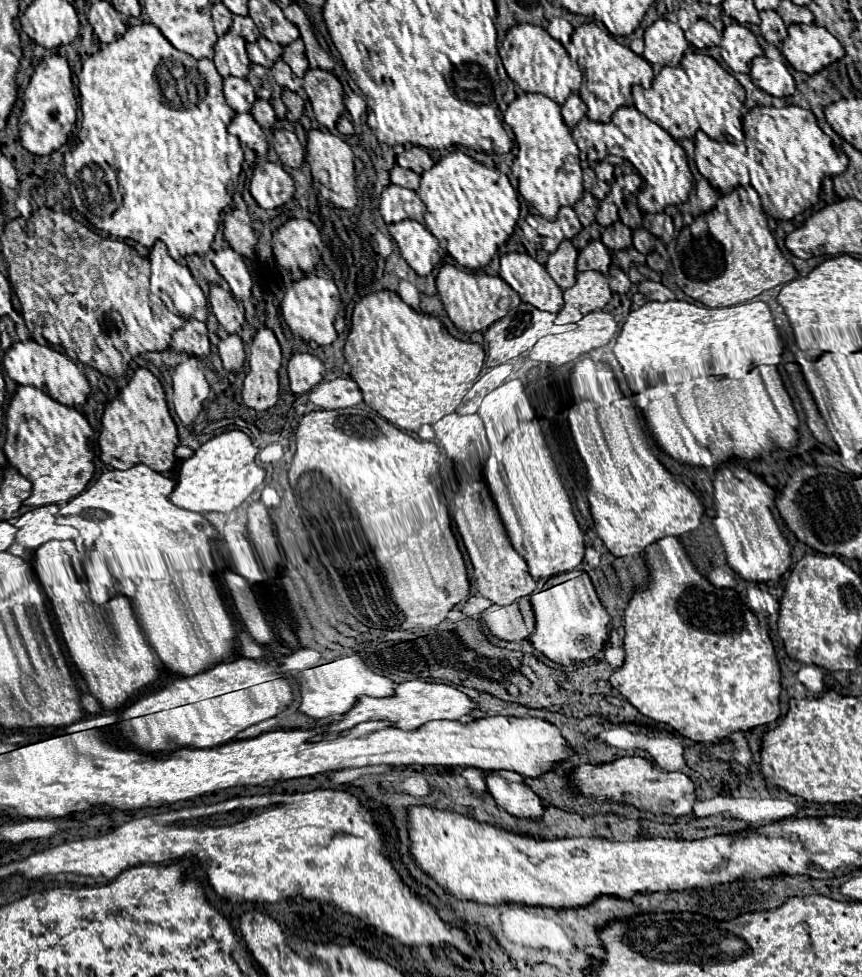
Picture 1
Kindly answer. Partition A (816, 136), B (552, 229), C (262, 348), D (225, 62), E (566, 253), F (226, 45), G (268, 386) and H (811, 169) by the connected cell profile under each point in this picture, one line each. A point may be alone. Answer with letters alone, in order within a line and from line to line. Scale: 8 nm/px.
A H
B
C G
D F
E

